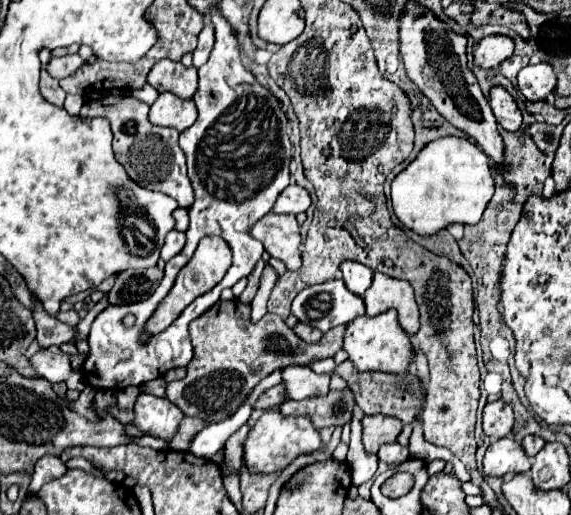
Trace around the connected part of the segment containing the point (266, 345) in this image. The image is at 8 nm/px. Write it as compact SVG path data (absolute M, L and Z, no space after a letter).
M239 298L219 300L189 324L195 356L187 366L187 376L167 386L165 398L177 404L187 416L203 422L221 422L241 406L245 396L273 370L285 366L305 366L315 358L335 356L343 348L347 326L335 326L315 344L305 344L281 316L265 314L259 322L251 320L251 308Z

